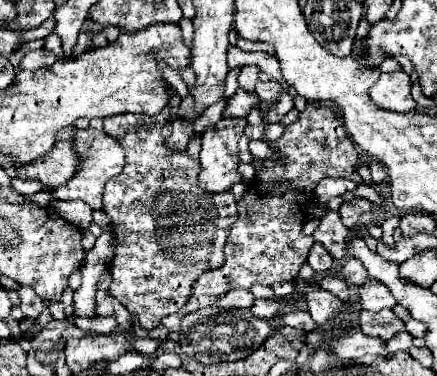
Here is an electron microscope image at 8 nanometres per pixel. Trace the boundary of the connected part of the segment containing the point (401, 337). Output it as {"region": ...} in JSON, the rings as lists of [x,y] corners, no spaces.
{"region":[[[400,330],[390,342],[388,342],[388,354],[396,354],[400,350],[408,352],[412,348],[412,342],[414,342],[414,336],[408,332],[408,330]]]}

